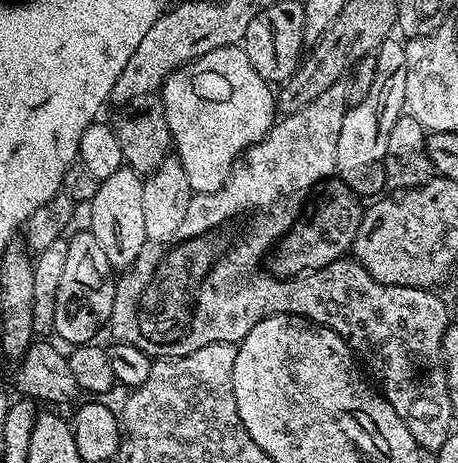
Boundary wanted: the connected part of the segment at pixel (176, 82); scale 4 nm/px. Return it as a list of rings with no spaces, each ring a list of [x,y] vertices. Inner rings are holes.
[[[241,46],[215,48],[215,52],[207,52],[207,56],[180,66],[165,79],[159,91],[159,102],[169,125],[175,156],[183,164],[183,172],[187,172],[187,180],[194,194],[219,192],[234,173],[233,165],[236,162],[238,165],[245,151],[256,142],[263,141],[275,125],[274,91],[270,83],[265,82],[259,72],[255,72],[251,60],[247,60],[247,52]]]

